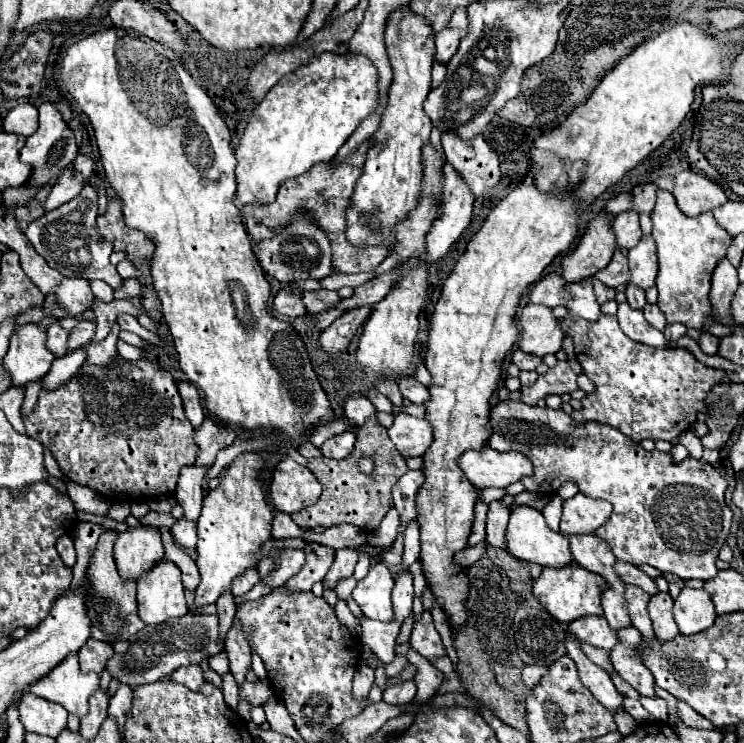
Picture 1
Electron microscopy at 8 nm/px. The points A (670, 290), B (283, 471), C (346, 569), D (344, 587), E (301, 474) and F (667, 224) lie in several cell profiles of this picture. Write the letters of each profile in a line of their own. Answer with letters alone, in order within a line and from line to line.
A F
B E
C
D

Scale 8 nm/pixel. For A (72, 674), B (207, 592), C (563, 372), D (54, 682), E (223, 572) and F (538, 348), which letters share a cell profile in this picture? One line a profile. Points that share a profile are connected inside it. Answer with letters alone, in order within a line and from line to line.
A D
B E
C
F

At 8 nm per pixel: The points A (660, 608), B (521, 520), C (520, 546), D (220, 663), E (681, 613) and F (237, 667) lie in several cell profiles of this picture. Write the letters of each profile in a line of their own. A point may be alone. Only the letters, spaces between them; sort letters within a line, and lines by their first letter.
A
B C
D
E
F

